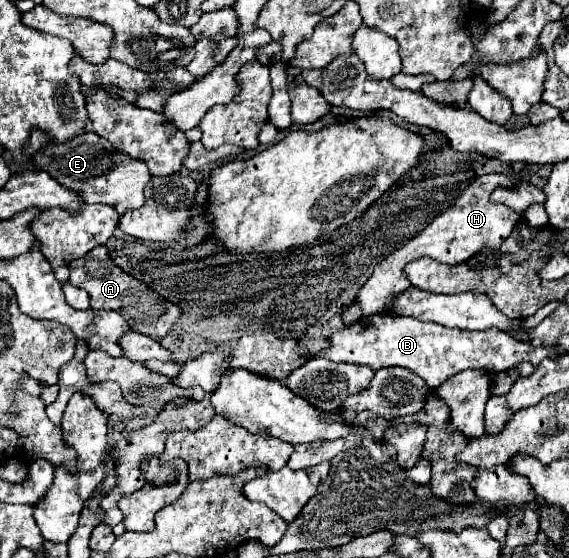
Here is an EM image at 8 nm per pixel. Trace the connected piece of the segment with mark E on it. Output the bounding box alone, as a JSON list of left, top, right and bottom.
[32,132,150,214]

